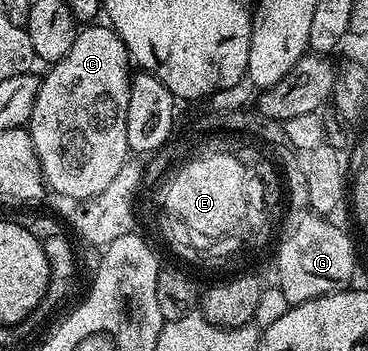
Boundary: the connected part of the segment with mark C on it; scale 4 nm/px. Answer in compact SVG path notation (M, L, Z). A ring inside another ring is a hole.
M88 23L77 32L70 51L51 66L48 74L40 77L38 95L34 99L32 114L26 126L32 150L40 160L45 186L51 192L64 195L81 203L99 195L114 180L115 168L104 169L104 161L120 163L129 156L126 143L126 103L130 103L130 83L133 74L128 73L130 54L128 48L112 26L107 23Z

